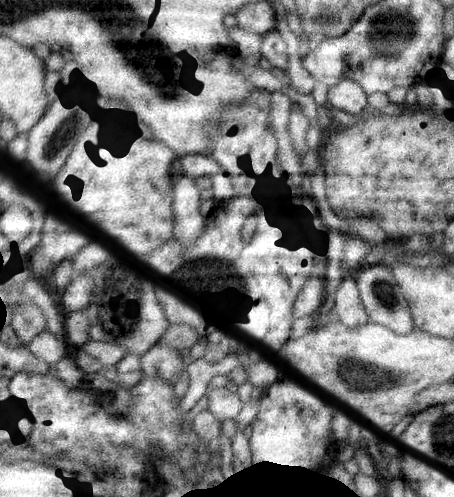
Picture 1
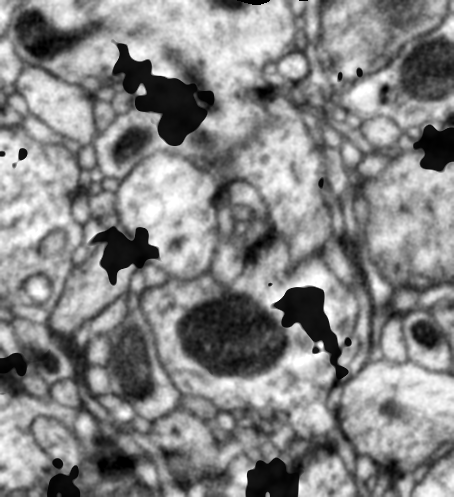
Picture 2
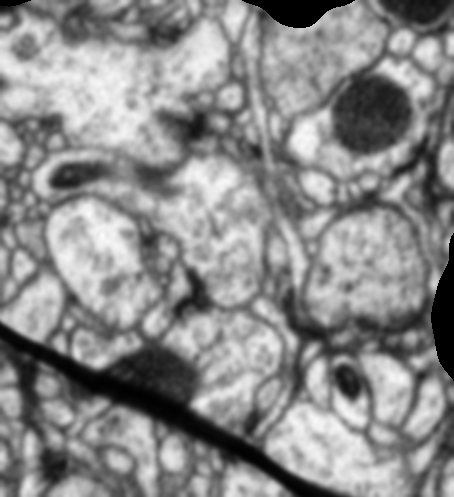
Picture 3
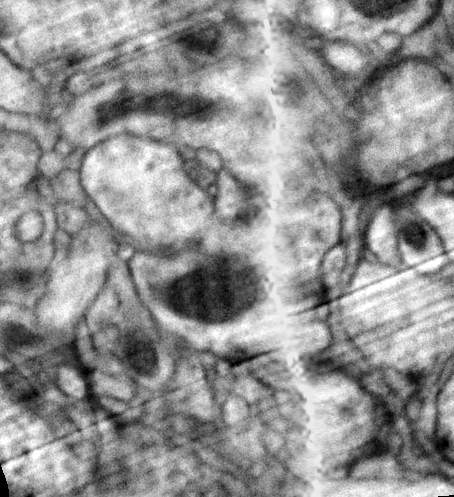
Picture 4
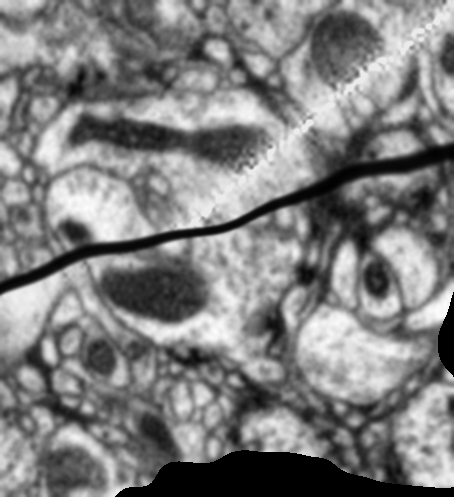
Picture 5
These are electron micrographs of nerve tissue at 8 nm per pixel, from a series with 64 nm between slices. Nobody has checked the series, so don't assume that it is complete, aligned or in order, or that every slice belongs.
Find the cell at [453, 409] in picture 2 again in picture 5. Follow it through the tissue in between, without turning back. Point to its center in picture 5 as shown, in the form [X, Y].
[345, 361]

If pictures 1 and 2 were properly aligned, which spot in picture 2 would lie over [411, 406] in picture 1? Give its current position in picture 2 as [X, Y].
[439, 443]

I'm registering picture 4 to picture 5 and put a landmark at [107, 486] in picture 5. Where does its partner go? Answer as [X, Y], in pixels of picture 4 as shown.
[158, 490]

